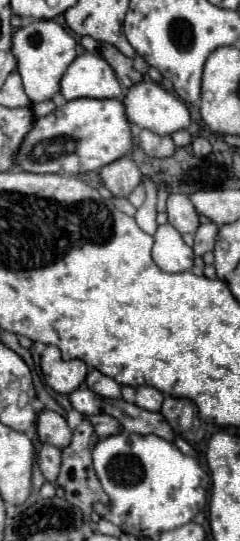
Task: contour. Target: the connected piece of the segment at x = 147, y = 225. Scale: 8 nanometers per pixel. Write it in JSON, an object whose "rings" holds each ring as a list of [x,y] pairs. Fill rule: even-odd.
{"rings":[[[144,177],[142,183],[146,187],[146,201],[136,213],[136,223],[142,231],[146,231],[148,235],[154,235],[158,227],[156,223],[156,185],[148,177]]]}

